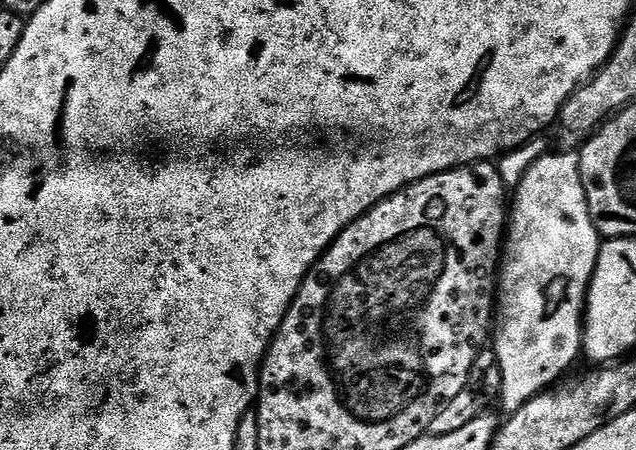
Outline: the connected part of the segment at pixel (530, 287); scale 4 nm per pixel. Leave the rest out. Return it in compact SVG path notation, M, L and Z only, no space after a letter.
M547 152L524 175L524 179L516 186L515 195L512 197L512 208L508 213L508 232L504 238L504 252L500 258L500 272L496 278L496 336L492 341L492 348L496 359L500 363L502 376L502 395L500 405L506 408L507 414L516 413L524 403L528 403L539 393L546 392L555 383L561 382L567 376L566 368L573 363L582 353L582 330L584 328L584 314L586 312L586 295L590 291L590 280L594 275L594 268L598 262L600 248L600 234L594 225L594 220L588 207L588 199L582 182L582 163L577 152L554 153Z

